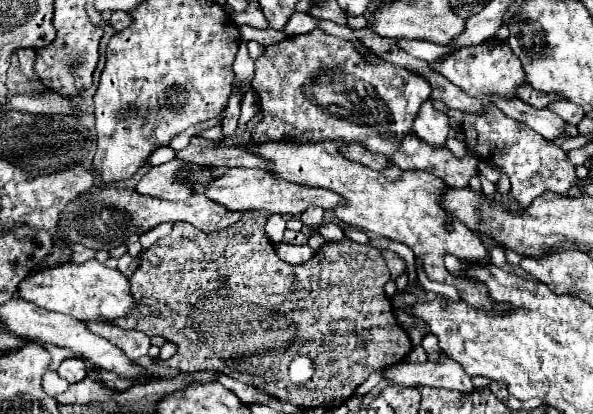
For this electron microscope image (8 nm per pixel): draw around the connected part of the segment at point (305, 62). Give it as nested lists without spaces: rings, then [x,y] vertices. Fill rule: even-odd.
[[[313,29],[305,35],[287,37],[277,45],[265,47],[263,55],[255,61],[255,77],[251,81],[251,87],[259,95],[259,105],[263,113],[257,129],[251,131],[253,141],[267,143],[291,137],[315,143],[341,139],[345,145],[361,143],[371,153],[389,157],[395,153],[395,147],[399,147],[399,139],[411,131],[411,119],[415,119],[423,99],[431,97],[431,85],[419,73],[387,61],[371,65],[365,61],[353,41],[327,35],[321,29]]]

